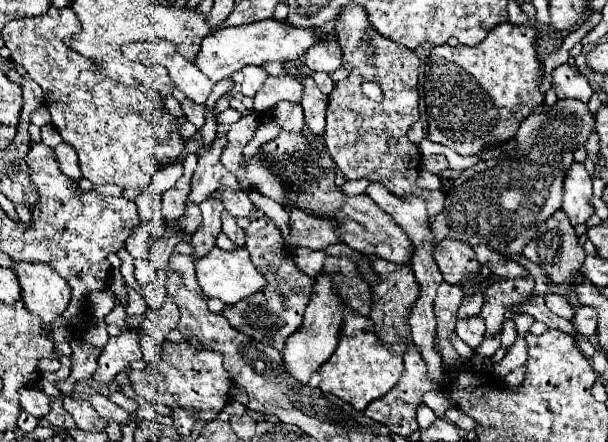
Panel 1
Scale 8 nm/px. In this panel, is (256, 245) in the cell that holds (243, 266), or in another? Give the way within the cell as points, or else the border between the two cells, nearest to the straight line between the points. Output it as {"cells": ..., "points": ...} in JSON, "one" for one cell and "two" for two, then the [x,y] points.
{"cells":"two","points":[[226,305],[234,305],[241,302],[241,299],[256,295],[267,286],[265,276],[260,271],[257,271],[249,251],[244,246]]}

